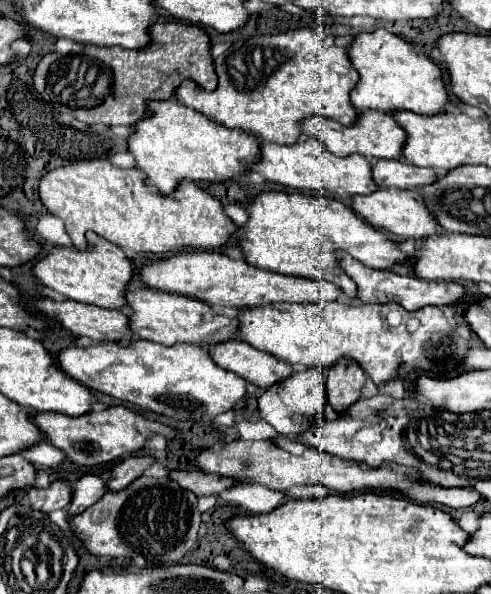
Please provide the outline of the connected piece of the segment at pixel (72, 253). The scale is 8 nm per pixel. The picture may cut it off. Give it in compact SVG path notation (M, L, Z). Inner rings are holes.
M87 233L87 241L93 243L93 249L79 251L79 249L65 249L55 247L47 257L41 257L33 273L35 277L49 289L65 295L67 299L97 305L101 309L125 309L127 307L127 287L135 275L133 261L125 255L125 251L95 233Z

